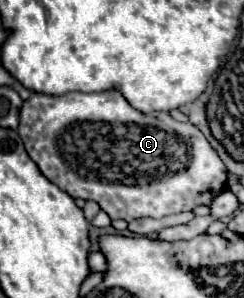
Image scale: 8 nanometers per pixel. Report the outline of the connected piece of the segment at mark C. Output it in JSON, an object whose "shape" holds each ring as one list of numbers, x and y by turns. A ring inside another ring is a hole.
{"shape":[[119,91,65,93,61,97,33,93,21,107,17,133,29,157,51,183,73,199,99,203,111,219,129,223,143,217,159,219,173,213,195,211,199,205,211,207,213,199,227,189,227,167,199,127,175,121,165,111,141,113,133,109]]}

